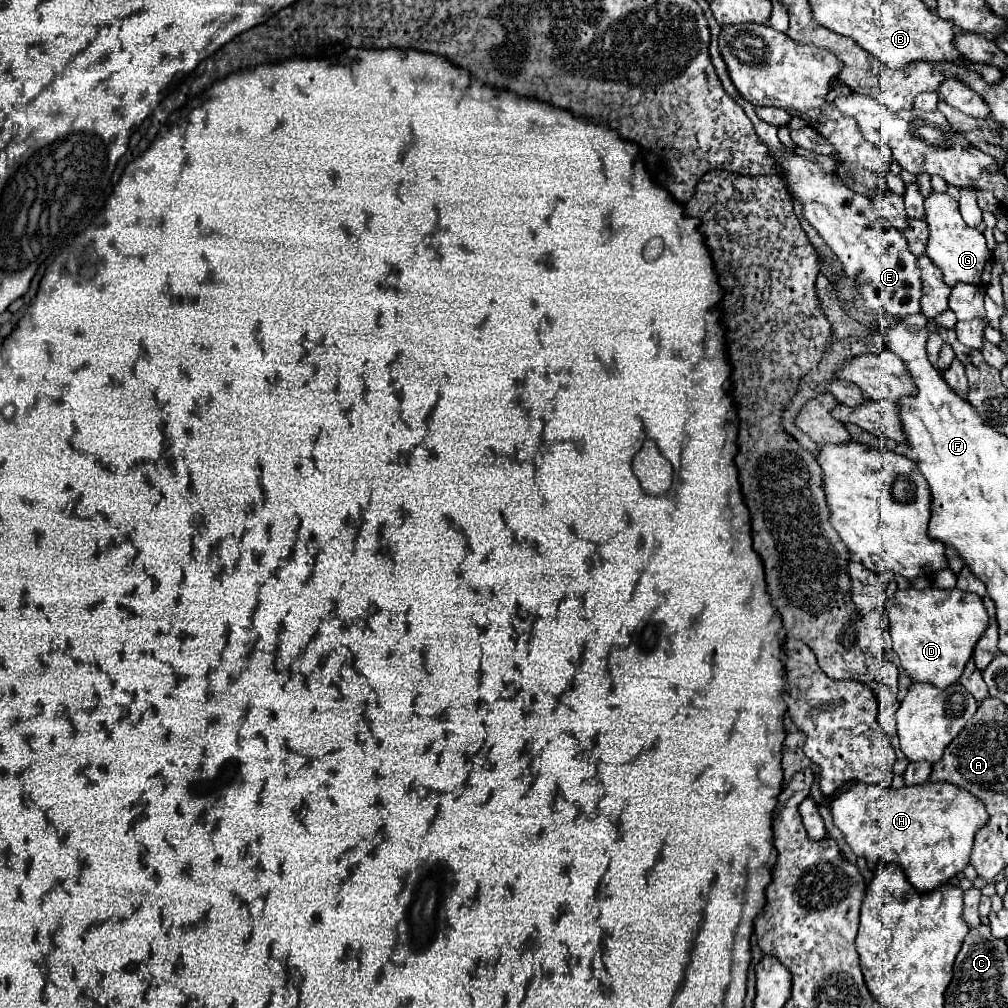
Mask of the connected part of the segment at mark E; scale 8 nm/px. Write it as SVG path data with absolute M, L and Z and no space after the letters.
M785 149L785 163L789 167L789 173L779 173L781 179L787 179L787 187L795 191L799 201L803 203L805 217L809 223L819 231L819 235L825 239L825 243L833 249L837 259L843 265L843 273L857 281L859 295L867 307L873 311L883 309L895 317L907 317L921 311L921 269L917 265L917 257L909 251L907 239L885 221L885 217L879 217L879 213L873 211L873 205L867 197L853 193L843 181L839 181L833 173L823 173L823 169L809 159L803 159L795 155L793 149Z

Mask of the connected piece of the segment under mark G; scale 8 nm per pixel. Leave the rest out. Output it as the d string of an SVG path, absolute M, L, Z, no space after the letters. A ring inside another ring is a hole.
M931 193L925 199L925 221L929 225L929 243L927 243L927 255L933 259L937 267L943 271L943 279L949 287L955 287L957 283L971 283L971 285L985 285L989 281L991 273L991 253L985 245L985 237L981 231L971 229L961 213L957 201L949 197L949 193Z

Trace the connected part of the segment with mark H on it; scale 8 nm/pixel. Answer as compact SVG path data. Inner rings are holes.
M927 781L913 787L905 785L901 789L855 783L849 791L841 793L833 801L831 813L835 827L845 835L845 841L855 851L855 855L867 859L869 869L875 871L885 863L895 863L905 871L909 883L921 893L945 885L951 877L955 877L969 865L975 833L989 821L985 805L975 795L945 781L941 783Z

